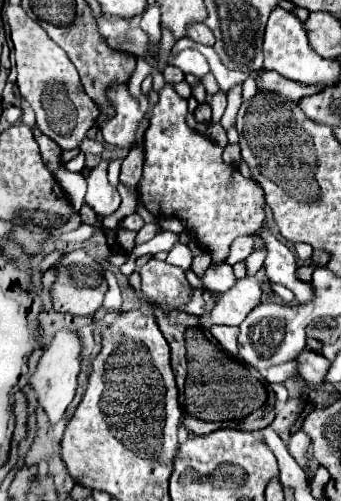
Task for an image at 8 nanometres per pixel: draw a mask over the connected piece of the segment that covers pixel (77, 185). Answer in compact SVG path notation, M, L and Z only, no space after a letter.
M59 165L55 169L55 179L59 181L59 185L63 187L63 191L67 193L71 205L75 207L75 212L80 213L81 201L85 195L85 179L81 173L71 173L65 169L65 165Z

